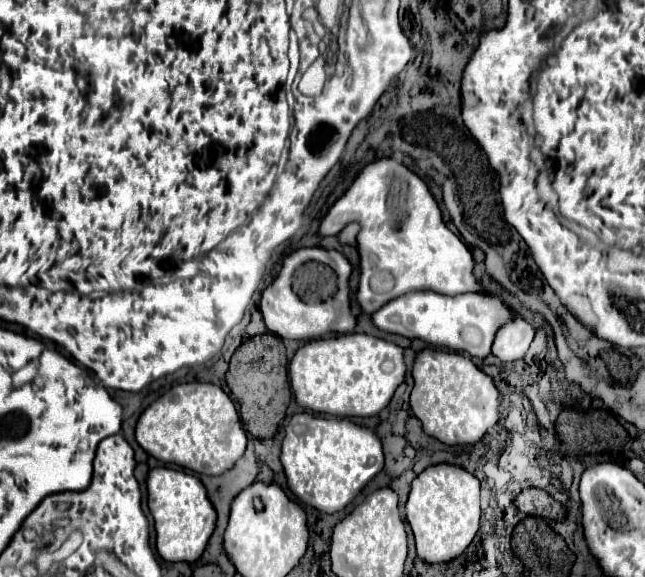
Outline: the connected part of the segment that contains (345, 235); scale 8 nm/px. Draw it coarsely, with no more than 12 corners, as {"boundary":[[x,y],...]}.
{"boundary":[[355,223],[339,233],[341,243],[355,247],[359,225]]}

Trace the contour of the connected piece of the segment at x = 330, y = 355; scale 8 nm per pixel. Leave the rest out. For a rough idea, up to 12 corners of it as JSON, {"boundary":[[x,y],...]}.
{"boundary":[[365,333],[309,341],[297,403],[373,417],[405,381],[403,349]]}

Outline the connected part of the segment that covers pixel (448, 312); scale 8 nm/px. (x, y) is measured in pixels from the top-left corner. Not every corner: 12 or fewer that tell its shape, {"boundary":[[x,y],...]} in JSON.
{"boundary":[[415,291],[373,313],[387,333],[487,357],[497,297]]}

